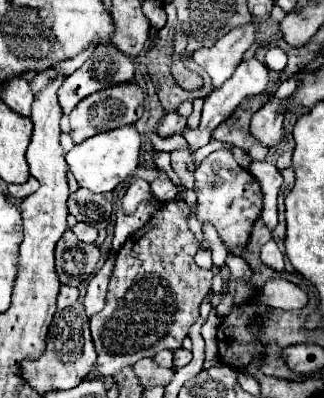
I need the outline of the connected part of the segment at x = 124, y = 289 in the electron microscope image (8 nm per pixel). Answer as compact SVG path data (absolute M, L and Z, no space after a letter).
M166 202L138 232L128 236L128 240L122 244L116 256L114 272L110 276L106 306L102 312L90 316L92 340L100 342L96 360L96 368L100 370L100 374L112 376L118 370L136 364L140 358L152 358L160 350L178 350L190 326L198 320L198 306L208 294L214 274L210 270L202 270L194 262L200 242L188 228L188 214L190 208L186 202Z

